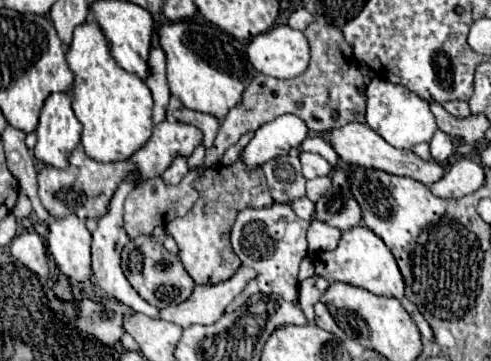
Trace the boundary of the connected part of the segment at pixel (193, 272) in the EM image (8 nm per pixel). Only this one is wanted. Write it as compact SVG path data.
M241 160L233 166L215 166L205 170L203 176L195 180L195 190L199 192L199 200L195 202L195 206L185 216L167 222L165 228L179 246L179 258L187 274L197 284L219 284L235 276L235 268L241 266L241 260L229 244L235 208L269 208L273 200L267 192L263 170L247 170Z

